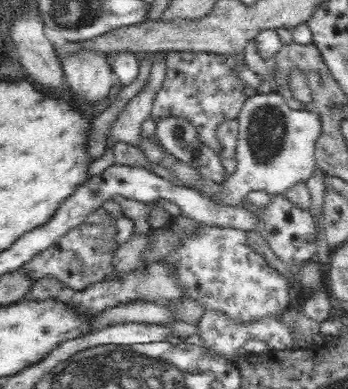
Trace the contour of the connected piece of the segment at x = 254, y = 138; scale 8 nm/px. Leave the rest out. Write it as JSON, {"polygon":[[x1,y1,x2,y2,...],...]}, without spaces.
{"polygon":[[269,90,267,94,254,92,237,119,239,138,234,151,237,157,237,168,212,195,209,195,211,205,236,207,245,203,245,195,250,190,264,190,268,194,284,193,295,181,307,180,310,177,316,165,313,156,314,145,322,134,324,126,322,113,316,110,291,108,284,97]]}

